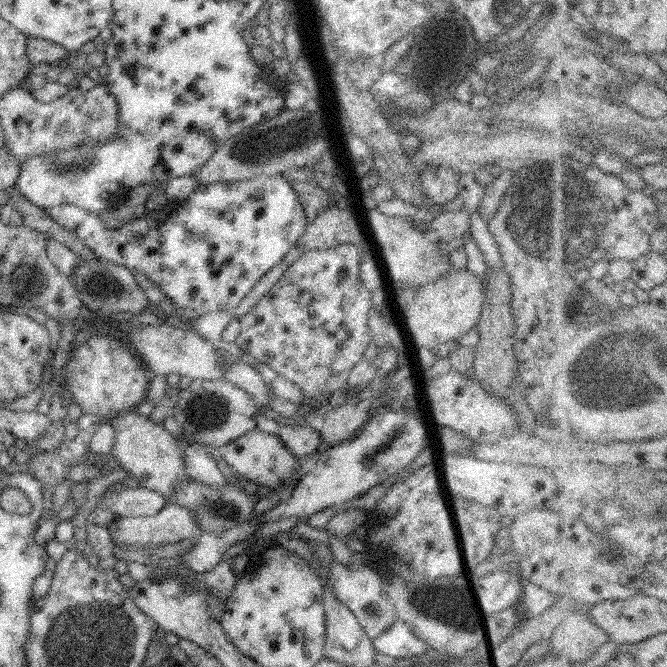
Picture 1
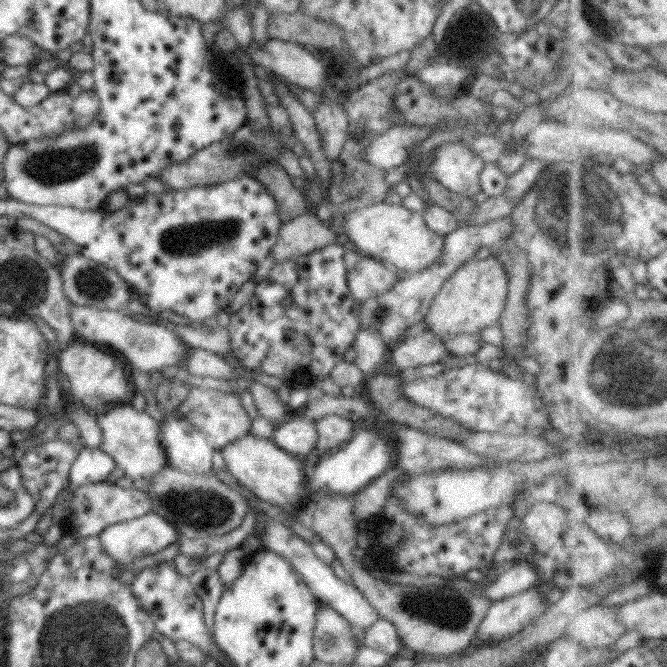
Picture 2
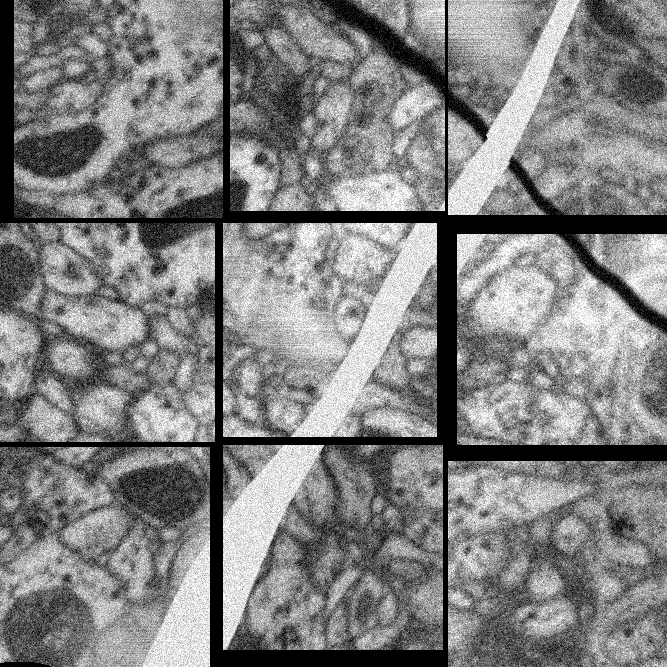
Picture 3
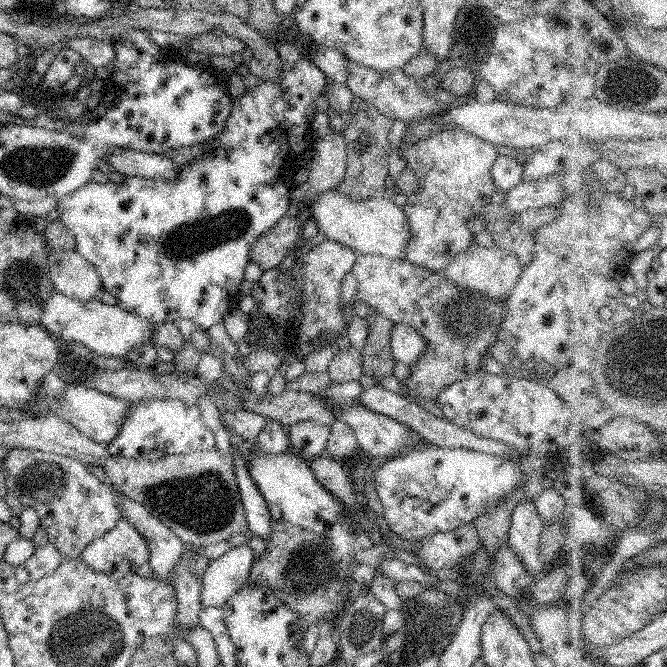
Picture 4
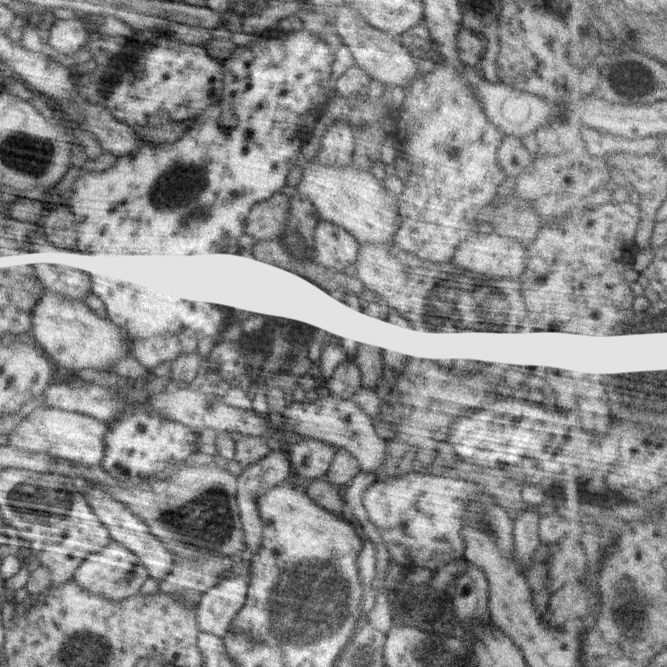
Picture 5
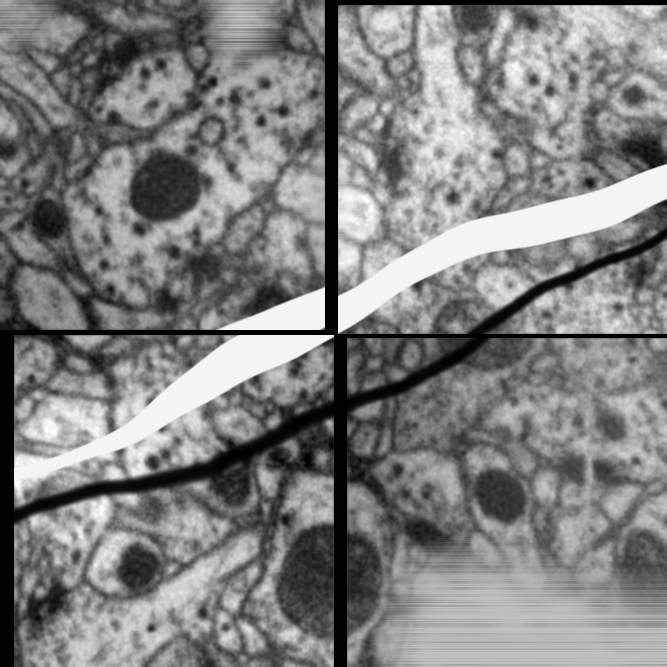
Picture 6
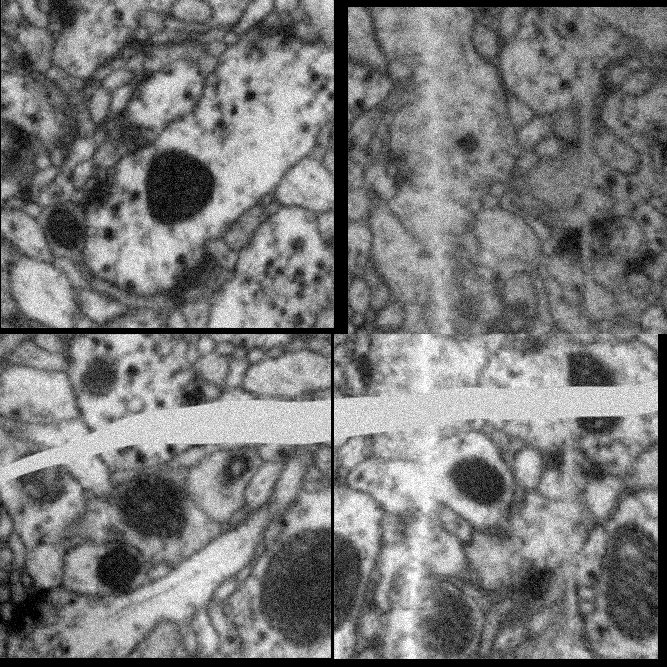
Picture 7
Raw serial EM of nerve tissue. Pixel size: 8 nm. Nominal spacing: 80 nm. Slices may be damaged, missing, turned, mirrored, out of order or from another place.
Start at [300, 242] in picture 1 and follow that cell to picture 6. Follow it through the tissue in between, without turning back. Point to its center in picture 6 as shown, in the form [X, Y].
[243, 227]

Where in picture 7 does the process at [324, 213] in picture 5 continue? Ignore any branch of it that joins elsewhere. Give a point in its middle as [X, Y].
[307, 185]

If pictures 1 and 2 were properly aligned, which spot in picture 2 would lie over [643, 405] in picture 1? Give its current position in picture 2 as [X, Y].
[651, 403]

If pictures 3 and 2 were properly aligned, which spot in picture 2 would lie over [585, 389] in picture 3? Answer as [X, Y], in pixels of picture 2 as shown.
[541, 374]

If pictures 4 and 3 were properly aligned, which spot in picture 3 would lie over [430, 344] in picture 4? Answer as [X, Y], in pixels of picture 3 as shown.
[462, 357]

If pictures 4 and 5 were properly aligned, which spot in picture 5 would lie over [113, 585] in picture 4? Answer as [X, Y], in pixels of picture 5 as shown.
[111, 600]

